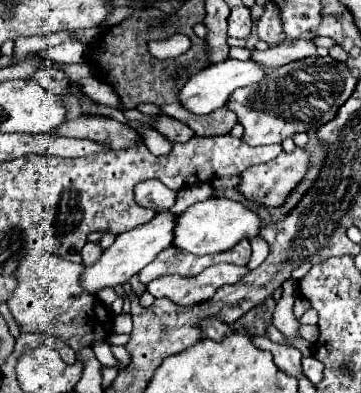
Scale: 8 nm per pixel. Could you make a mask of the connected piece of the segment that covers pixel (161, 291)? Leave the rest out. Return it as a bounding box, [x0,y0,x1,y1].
[147,263,247,307]

